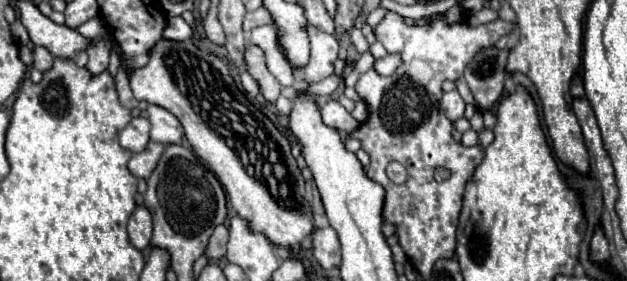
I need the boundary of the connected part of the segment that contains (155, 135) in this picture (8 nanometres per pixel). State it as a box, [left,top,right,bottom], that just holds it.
[148,104,182,146]

